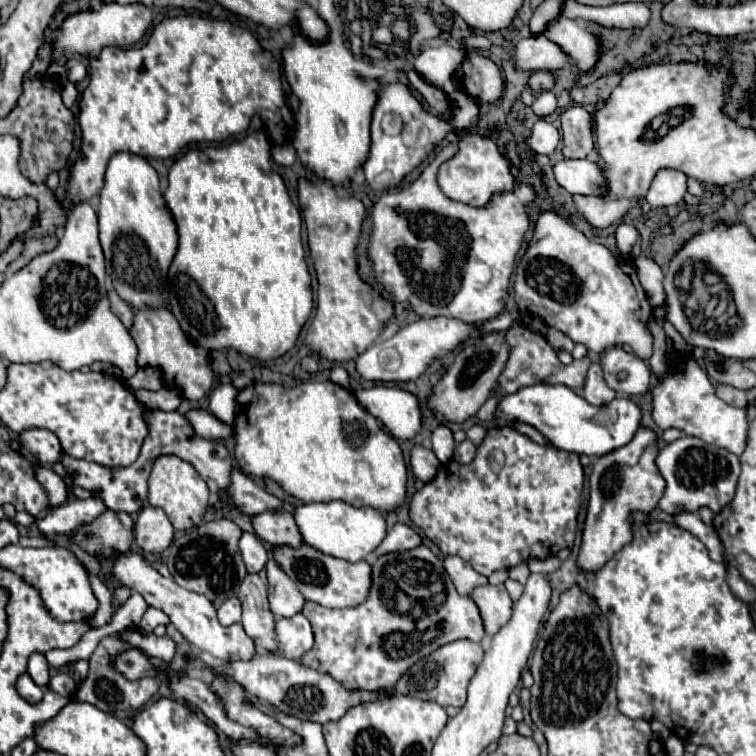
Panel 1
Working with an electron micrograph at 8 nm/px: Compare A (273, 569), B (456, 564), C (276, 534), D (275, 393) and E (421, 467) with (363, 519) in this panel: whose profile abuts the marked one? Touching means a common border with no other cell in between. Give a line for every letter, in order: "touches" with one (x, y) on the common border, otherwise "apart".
A: apart
B: apart
C: touches (298, 526)
D: touches (347, 503)
E: apart

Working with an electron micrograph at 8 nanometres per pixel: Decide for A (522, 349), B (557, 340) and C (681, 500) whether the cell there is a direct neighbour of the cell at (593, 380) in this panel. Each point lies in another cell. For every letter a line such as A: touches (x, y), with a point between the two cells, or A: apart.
A: touches (585, 376)
B: apart
C: apart

